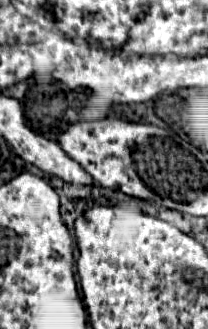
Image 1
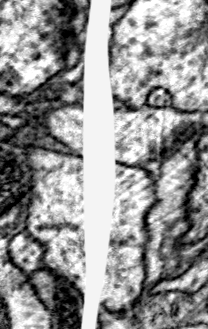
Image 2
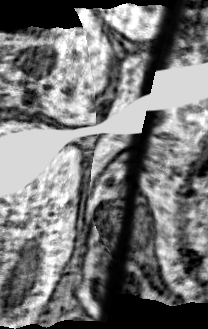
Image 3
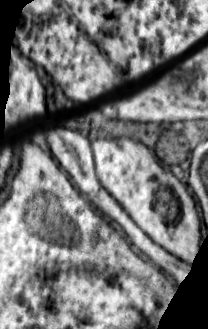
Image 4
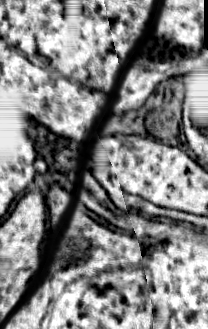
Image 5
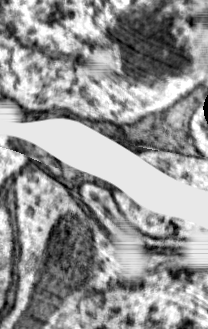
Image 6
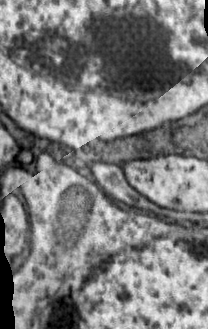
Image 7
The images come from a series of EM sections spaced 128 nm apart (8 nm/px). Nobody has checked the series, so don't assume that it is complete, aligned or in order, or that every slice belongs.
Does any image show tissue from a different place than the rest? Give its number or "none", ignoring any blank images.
2

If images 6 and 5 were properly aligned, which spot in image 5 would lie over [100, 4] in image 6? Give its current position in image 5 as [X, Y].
[122, 9]

